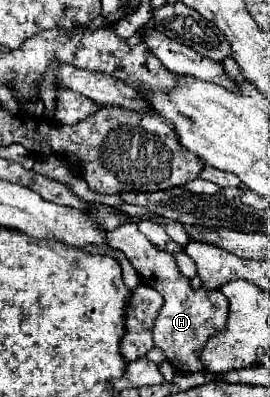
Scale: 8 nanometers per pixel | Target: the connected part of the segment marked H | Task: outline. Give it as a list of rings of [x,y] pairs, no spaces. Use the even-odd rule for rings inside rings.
[[[126,223],[126,225],[110,231],[108,245],[126,253],[126,257],[132,261],[132,265],[140,273],[142,281],[146,285],[154,287],[164,297],[164,307],[162,307],[162,311],[156,319],[156,327],[154,327],[156,347],[164,351],[166,359],[174,365],[176,371],[180,371],[180,373],[204,371],[204,363],[200,361],[202,349],[212,335],[216,335],[218,331],[224,329],[226,317],[228,317],[228,299],[222,295],[222,291],[220,289],[208,291],[204,287],[192,289],[190,279],[180,273],[174,255],[158,249],[144,233],[138,231],[138,227],[134,223]],[[130,243],[132,243],[132,253],[126,253]]]

